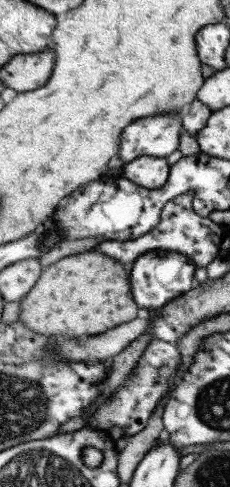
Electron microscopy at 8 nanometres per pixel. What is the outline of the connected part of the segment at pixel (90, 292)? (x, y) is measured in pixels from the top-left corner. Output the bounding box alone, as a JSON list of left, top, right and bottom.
[20,250,138,339]

